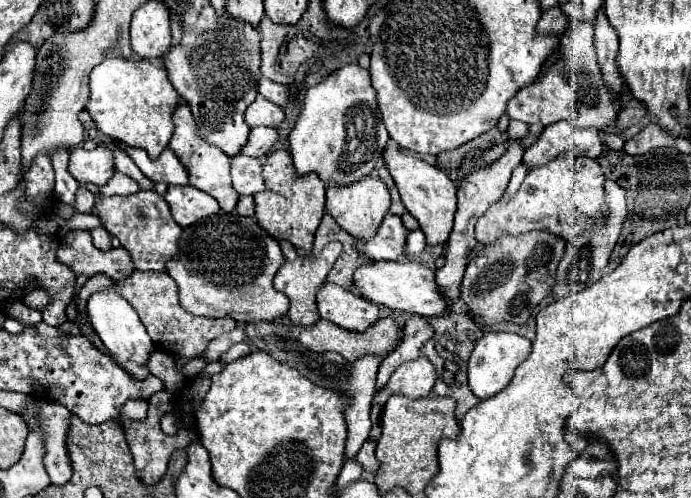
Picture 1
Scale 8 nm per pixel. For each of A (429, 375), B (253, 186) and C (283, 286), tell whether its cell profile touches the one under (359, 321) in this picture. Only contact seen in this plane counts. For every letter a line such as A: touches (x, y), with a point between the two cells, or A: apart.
A: apart
B: apart
C: touches (315, 299)

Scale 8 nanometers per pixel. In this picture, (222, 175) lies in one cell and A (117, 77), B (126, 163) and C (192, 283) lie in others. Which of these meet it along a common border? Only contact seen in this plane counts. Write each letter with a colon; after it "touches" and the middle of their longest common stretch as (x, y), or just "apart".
A: touches (173, 122)
B: apart
C: touches (228, 211)

